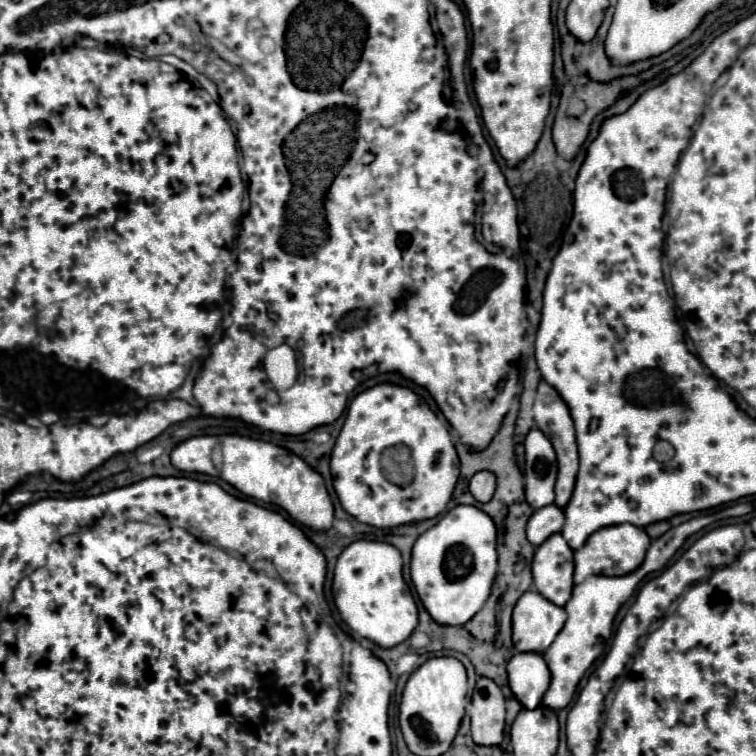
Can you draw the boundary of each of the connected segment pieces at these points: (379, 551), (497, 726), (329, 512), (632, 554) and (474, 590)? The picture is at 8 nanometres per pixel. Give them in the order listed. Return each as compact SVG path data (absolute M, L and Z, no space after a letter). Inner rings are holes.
M366 539L350 543L338 557L332 591L346 625L380 647L394 647L406 641L418 625L418 607L402 577L402 555L390 543Z
M482 677L476 683L468 715L472 719L472 739L476 745L502 745L506 707L504 695L492 679Z
M200 435L178 443L172 449L170 459L172 465L180 471L196 471L222 477L248 497L280 505L284 511L288 511L290 517L314 531L326 531L332 527L334 507L322 475L284 447L242 435Z
M630 523L598 529L596 533L592 533L588 537L588 541L580 549L574 551L574 563L576 563L574 583L580 583L580 581L588 579L590 575L626 575L626 573L632 573L634 569L638 569L642 565L648 545L650 545L650 537L646 535L646 531L636 527L636 525L630 525Z
M456 505L450 509L432 529L422 533L412 549L410 575L416 587L420 601L432 619L440 625L464 625L470 621L486 603L492 583L498 571L498 555L496 555L496 525L490 515L480 511L474 505Z

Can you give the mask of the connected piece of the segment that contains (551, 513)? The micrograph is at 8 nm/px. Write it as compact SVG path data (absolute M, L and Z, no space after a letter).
M546 505L542 509L536 509L526 525L528 541L532 541L534 547L544 543L552 533L558 533L564 525L564 511L558 505Z

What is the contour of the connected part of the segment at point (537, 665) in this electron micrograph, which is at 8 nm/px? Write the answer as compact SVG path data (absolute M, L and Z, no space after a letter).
M516 653L508 661L508 681L526 709L536 709L550 685L550 669L540 653Z

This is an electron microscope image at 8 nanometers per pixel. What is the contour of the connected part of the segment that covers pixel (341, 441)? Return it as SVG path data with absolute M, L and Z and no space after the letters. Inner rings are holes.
M392 383L374 385L352 399L344 427L336 439L336 445L332 449L332 459L330 459L330 471L332 471L334 489L340 499L340 505L358 521L374 527L396 527L396 525L432 519L440 515L452 497L454 485L460 475L458 467L460 467L460 459L446 425L438 419L434 411L430 411L428 403L418 393L414 393L410 387L392 385ZM398 443L404 443L412 449L412 457L418 467L416 477L406 487L392 485L382 477L382 471L380 471L380 453L388 445L398 445Z

